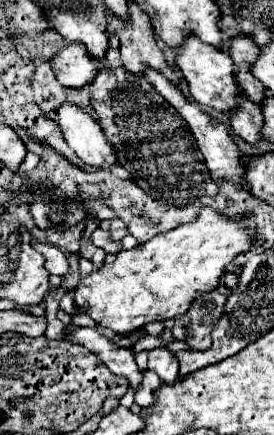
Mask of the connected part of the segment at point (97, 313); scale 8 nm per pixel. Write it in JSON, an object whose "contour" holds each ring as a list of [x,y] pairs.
{"contour":[[[203,208],[195,222],[183,224],[165,234],[157,234],[155,238],[135,246],[133,250],[121,250],[115,262],[105,264],[101,270],[81,278],[75,288],[73,302],[79,310],[85,310],[95,324],[113,330],[117,336],[127,336],[135,330],[141,330],[149,322],[163,322],[185,314],[195,298],[217,288],[223,268],[245,250],[249,250],[249,230],[241,230],[237,222],[225,222],[225,218],[221,218],[221,214],[217,214],[215,210]]]}

